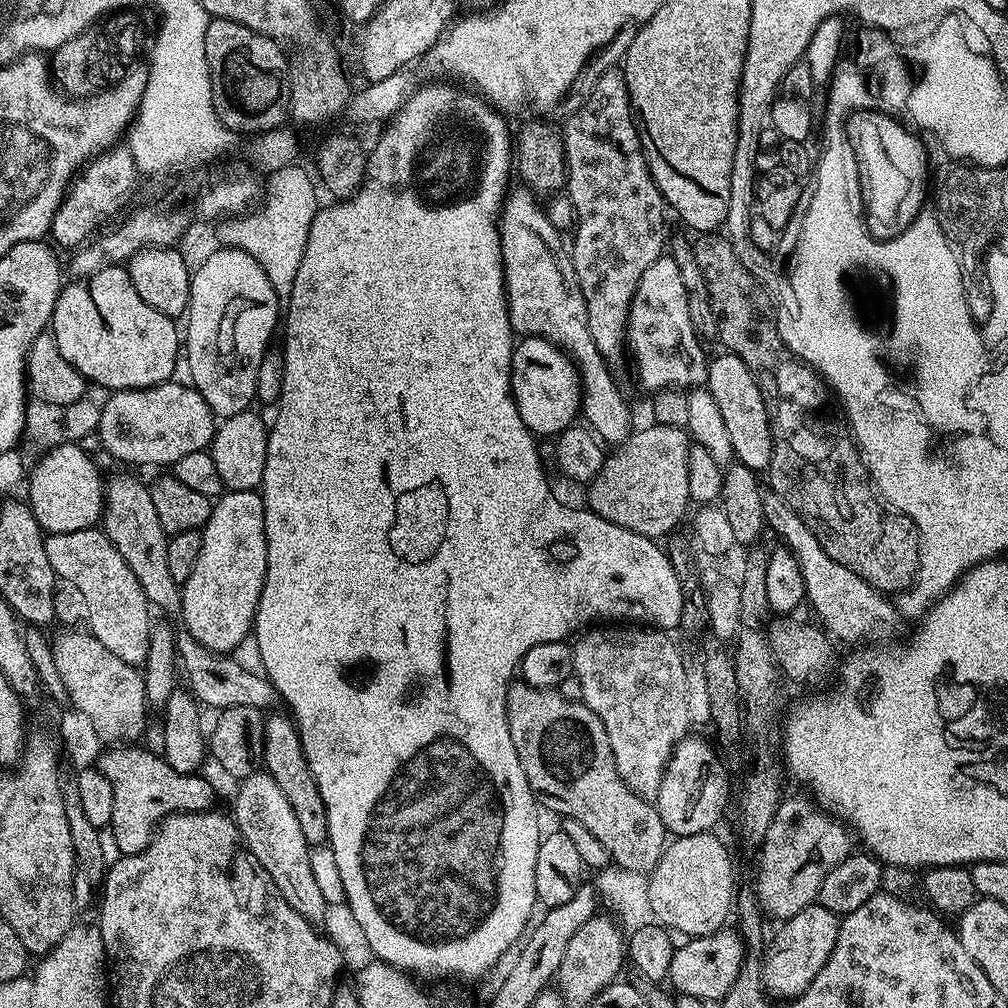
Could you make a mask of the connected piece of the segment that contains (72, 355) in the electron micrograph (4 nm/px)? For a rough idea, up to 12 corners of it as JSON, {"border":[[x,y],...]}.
{"border":[[127,267],[65,283],[50,331],[89,385],[166,384],[177,321]]}

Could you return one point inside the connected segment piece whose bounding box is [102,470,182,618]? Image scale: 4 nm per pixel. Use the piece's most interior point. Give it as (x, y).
(130, 522)

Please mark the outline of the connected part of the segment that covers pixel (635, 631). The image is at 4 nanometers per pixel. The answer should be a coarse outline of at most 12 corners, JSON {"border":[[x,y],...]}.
{"border":[[596,626],[571,671],[620,777],[655,801],[690,732],[667,631]]}

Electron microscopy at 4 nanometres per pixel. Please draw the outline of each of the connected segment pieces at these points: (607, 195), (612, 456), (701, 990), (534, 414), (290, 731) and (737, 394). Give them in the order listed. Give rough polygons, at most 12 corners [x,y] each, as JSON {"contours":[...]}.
{"contours":[[[619,67],[563,121],[572,265],[616,366],[665,251]],[[649,423],[604,457],[587,507],[653,538],[690,512],[690,437]],[[725,926],[672,954],[671,991],[722,1001],[744,962],[740,933]],[[540,336],[512,349],[512,397],[537,437],[581,415],[580,373]],[[285,713],[265,719],[262,762],[309,844],[328,812]],[[733,352],[707,361],[706,387],[739,463],[767,469],[768,406]]]}

